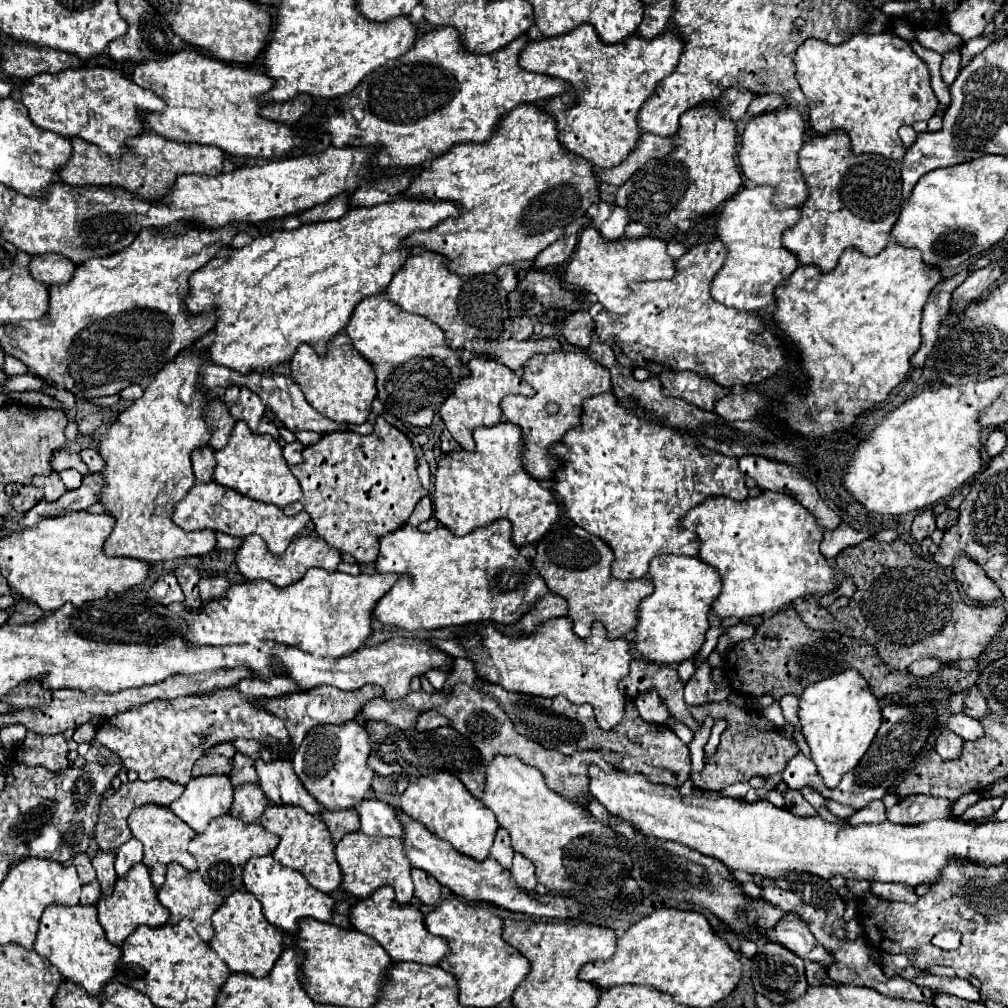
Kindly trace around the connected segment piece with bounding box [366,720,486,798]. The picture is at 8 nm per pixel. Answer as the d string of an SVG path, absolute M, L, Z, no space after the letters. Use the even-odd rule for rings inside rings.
M372 720L366 724L366 730L372 740L372 752L370 752L370 768L380 776L390 774L406 774L406 776L428 776L438 772L450 772L462 780L466 790L474 798L482 798L484 792L484 764L480 760L478 750L460 736L454 728L444 726L436 728L432 732L420 732L420 730L400 730L388 722Z

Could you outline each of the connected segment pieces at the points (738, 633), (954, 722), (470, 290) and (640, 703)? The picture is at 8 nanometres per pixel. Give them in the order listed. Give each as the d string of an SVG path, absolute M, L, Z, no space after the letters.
M740 622L736 626L730 626L726 630L726 634L734 640L734 642L740 642L740 640L746 640L746 638L752 638L752 634L756 632L756 628L752 624L746 624L746 622Z
M952 714L948 718L946 724L954 734L958 734L962 740L976 740L980 736L984 736L984 728L980 722L976 722L974 718L966 716L966 714Z
M426 250L408 256L384 292L402 310L420 314L438 324L452 350L460 350L466 340L498 338L508 318L506 292L500 288L496 276L456 276L444 268L442 256Z
M648 692L648 694L644 694L644 696L638 696L634 702L636 702L636 708L638 708L642 720L646 720L646 722L664 724L664 722L670 718L668 710L664 710L666 706L662 704L662 700L658 698L656 692L654 692L654 694Z

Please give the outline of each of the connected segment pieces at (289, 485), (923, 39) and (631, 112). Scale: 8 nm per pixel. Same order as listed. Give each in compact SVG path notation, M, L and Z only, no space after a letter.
M236 422L228 446L214 452L216 456L216 470L214 480L226 488L232 488L252 500L260 500L266 504L274 504L278 508L284 508L288 504L298 502L302 498L302 488L298 480L292 476L280 444L272 436L260 436L252 434L244 422Z
M914 30L914 36L924 48L930 48L938 54L962 46L962 40L956 34L942 34L940 30Z
M582 24L568 34L530 42L518 62L528 72L562 78L570 84L572 90L538 106L556 120L558 140L568 152L576 152L592 166L612 168L636 148L638 110L654 94L656 84L674 72L682 46L676 32L652 40L628 36L620 44L604 44L590 24Z

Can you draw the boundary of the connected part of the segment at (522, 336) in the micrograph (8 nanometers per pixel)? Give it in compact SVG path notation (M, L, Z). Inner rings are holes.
M520 316L512 320L512 338L514 340L528 340L532 336L532 320L528 316Z

